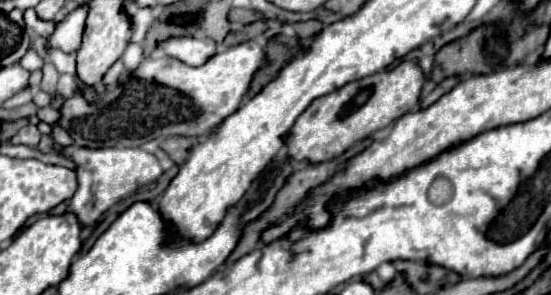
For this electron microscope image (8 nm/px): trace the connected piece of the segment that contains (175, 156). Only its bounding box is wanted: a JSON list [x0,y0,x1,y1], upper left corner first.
[160,137,190,165]

